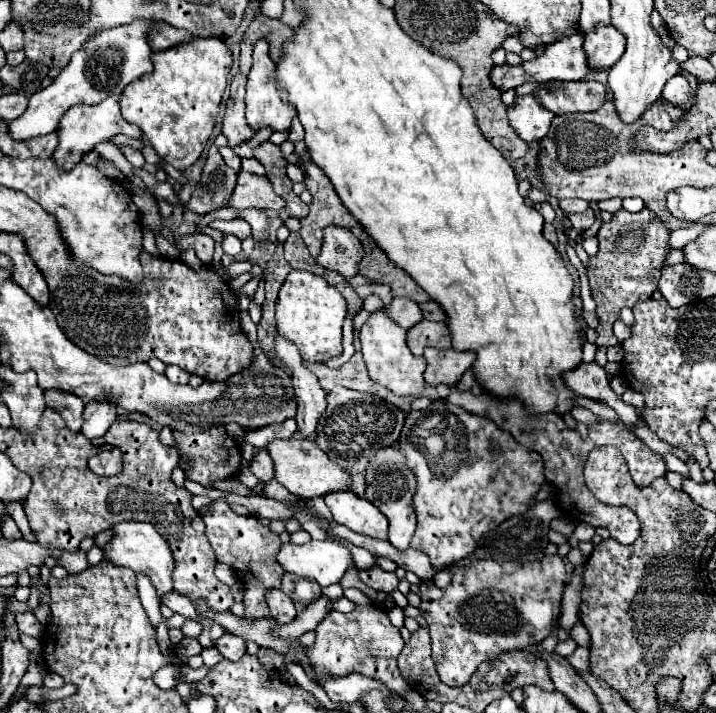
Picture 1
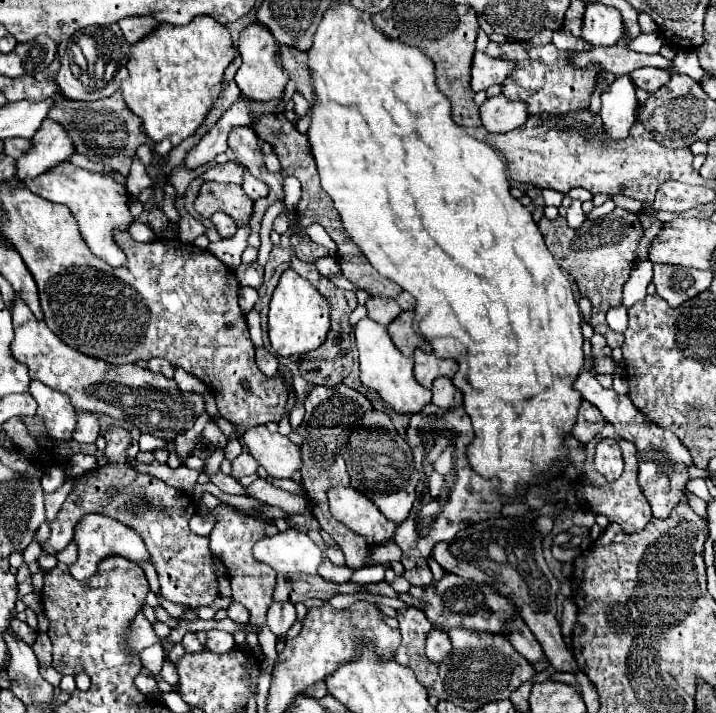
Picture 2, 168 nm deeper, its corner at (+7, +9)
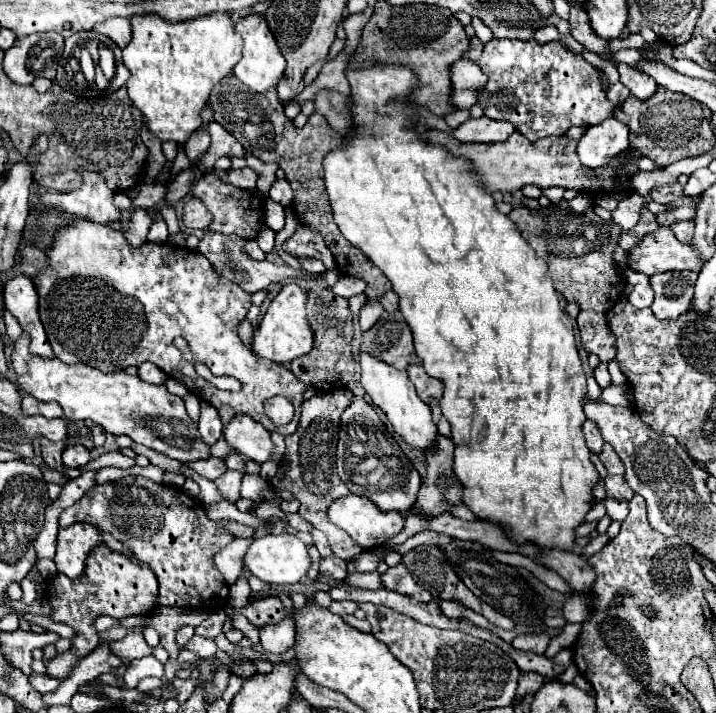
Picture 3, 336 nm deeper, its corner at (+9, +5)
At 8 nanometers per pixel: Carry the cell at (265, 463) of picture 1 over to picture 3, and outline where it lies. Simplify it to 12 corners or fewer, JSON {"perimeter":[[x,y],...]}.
{"perimeter":[[226,471],[214,481],[224,499],[240,499],[242,473]]}

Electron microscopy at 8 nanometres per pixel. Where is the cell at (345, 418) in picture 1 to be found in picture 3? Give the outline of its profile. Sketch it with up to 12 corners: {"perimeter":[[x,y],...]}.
{"perimeter":[[348,391],[302,403],[286,437],[288,469],[272,477],[300,501],[344,561],[364,549],[328,521],[350,491],[336,473],[336,441]]}

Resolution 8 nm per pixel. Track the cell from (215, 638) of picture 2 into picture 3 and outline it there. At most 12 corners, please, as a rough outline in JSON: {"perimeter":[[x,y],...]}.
{"perimeter":[[194,635],[184,649],[198,659],[214,657],[218,647],[212,639]]}

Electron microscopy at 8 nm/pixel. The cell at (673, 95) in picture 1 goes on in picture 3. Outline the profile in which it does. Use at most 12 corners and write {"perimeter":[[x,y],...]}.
{"perimeter":[[618,65],[620,81],[638,99],[656,91],[656,81],[630,65]]}

